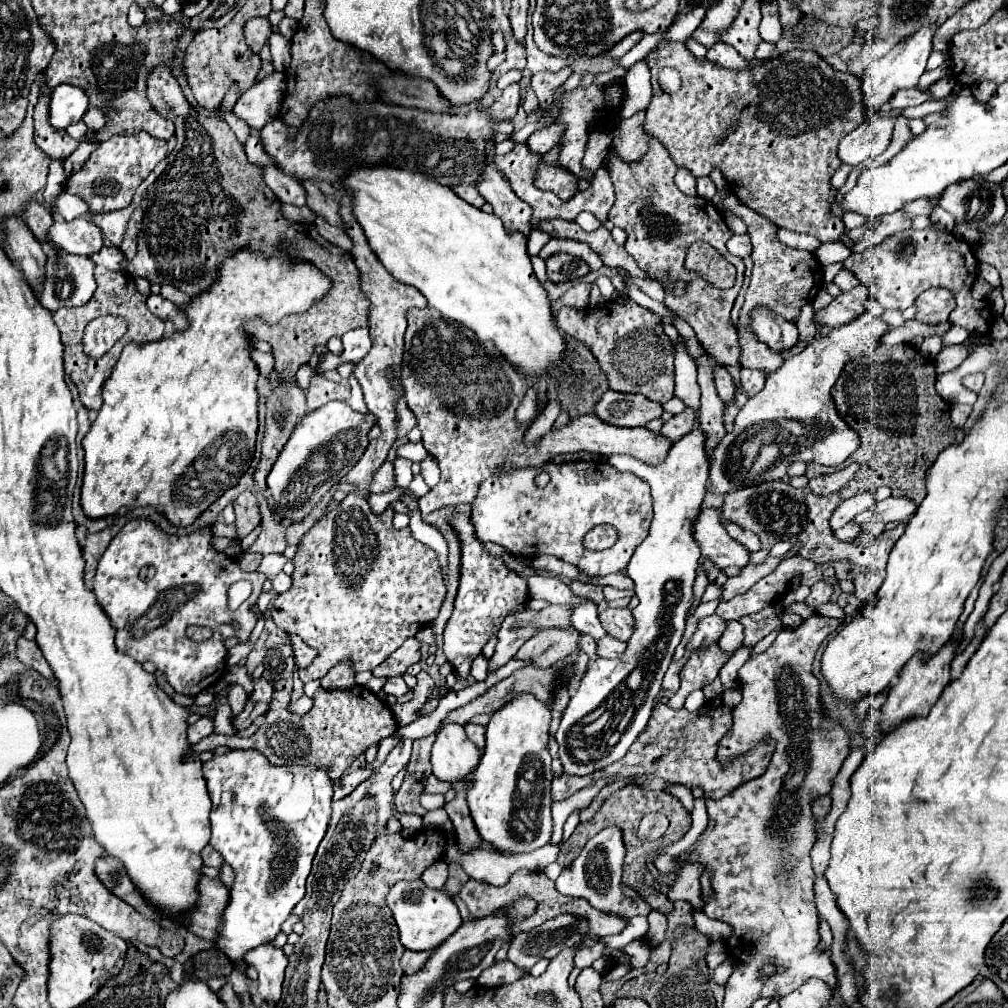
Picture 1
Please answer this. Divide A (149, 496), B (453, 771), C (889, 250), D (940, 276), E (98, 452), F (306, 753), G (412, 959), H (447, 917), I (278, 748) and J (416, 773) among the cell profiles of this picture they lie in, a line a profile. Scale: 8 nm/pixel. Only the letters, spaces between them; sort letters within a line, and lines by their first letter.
A E
B
C D
F I
G
H
J

